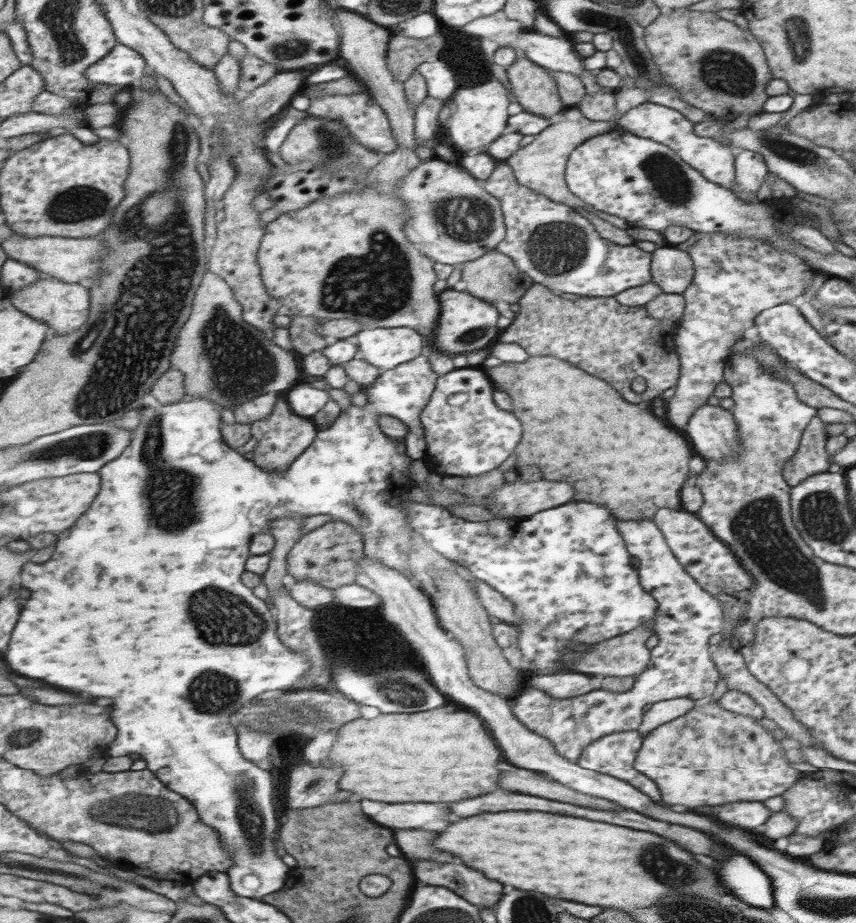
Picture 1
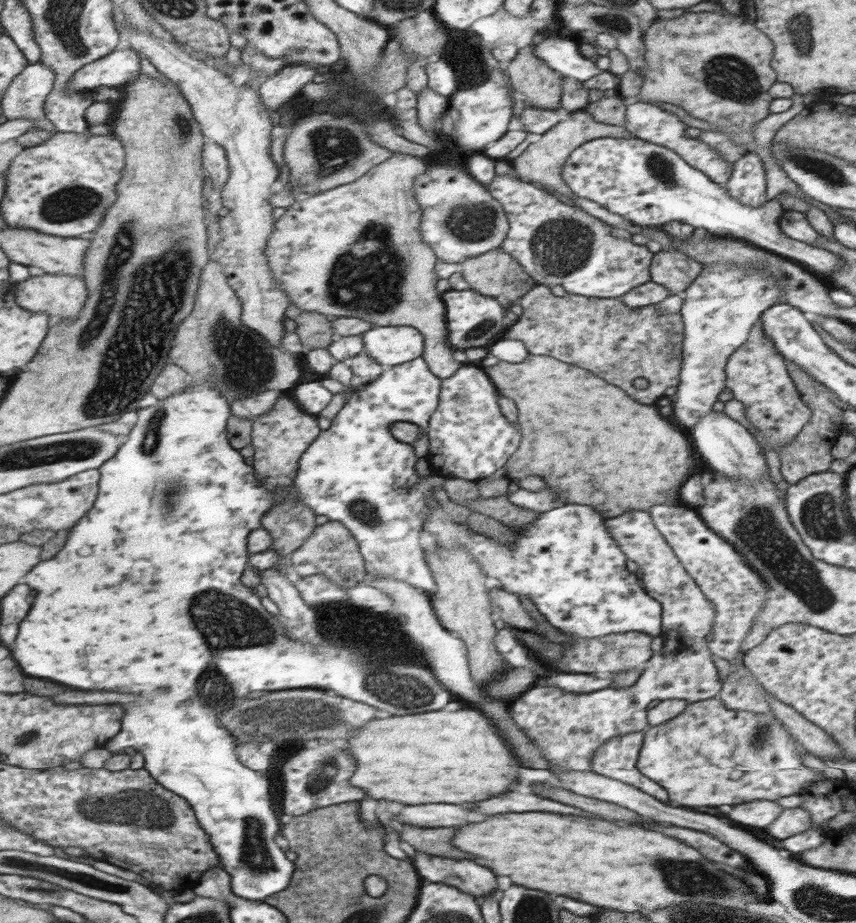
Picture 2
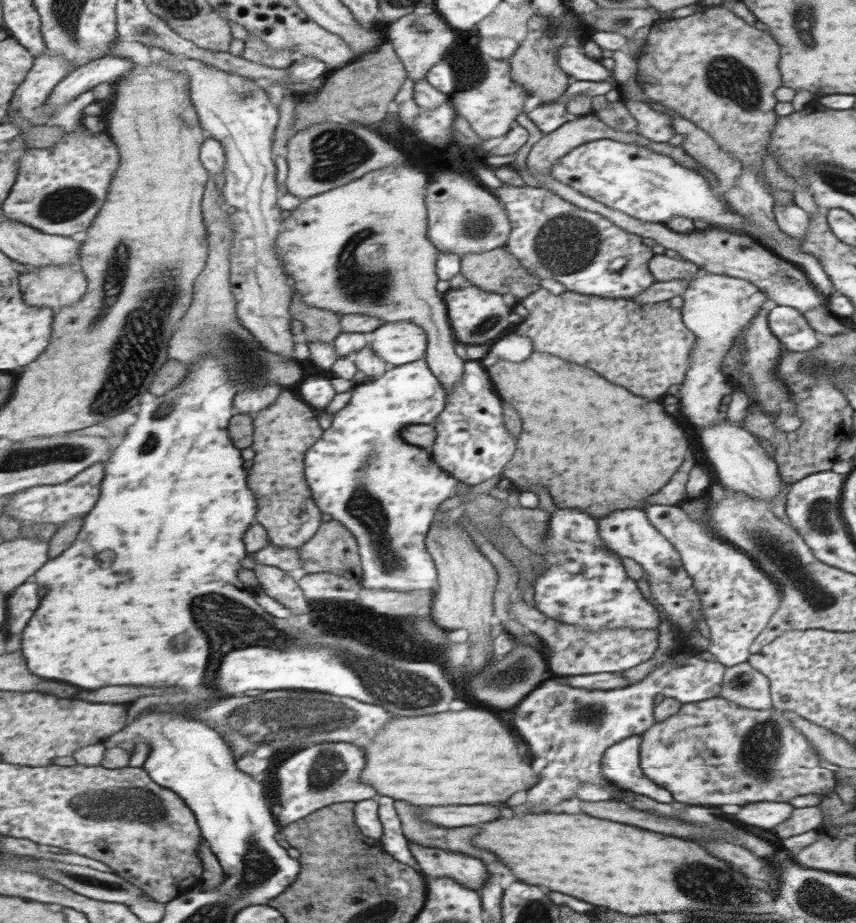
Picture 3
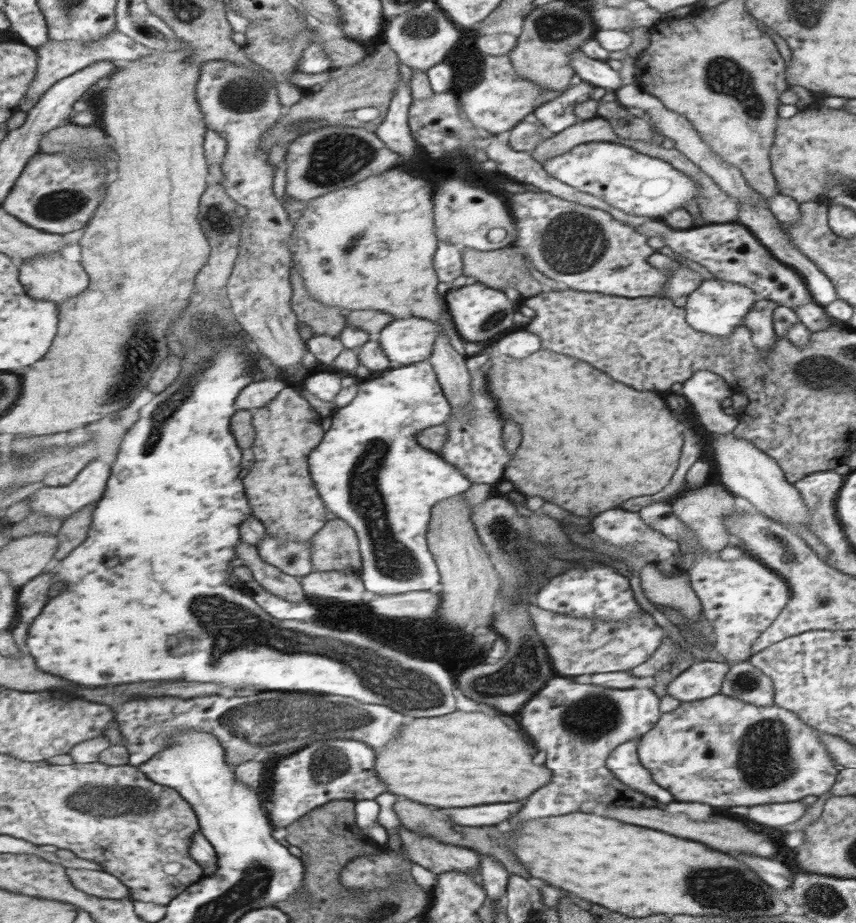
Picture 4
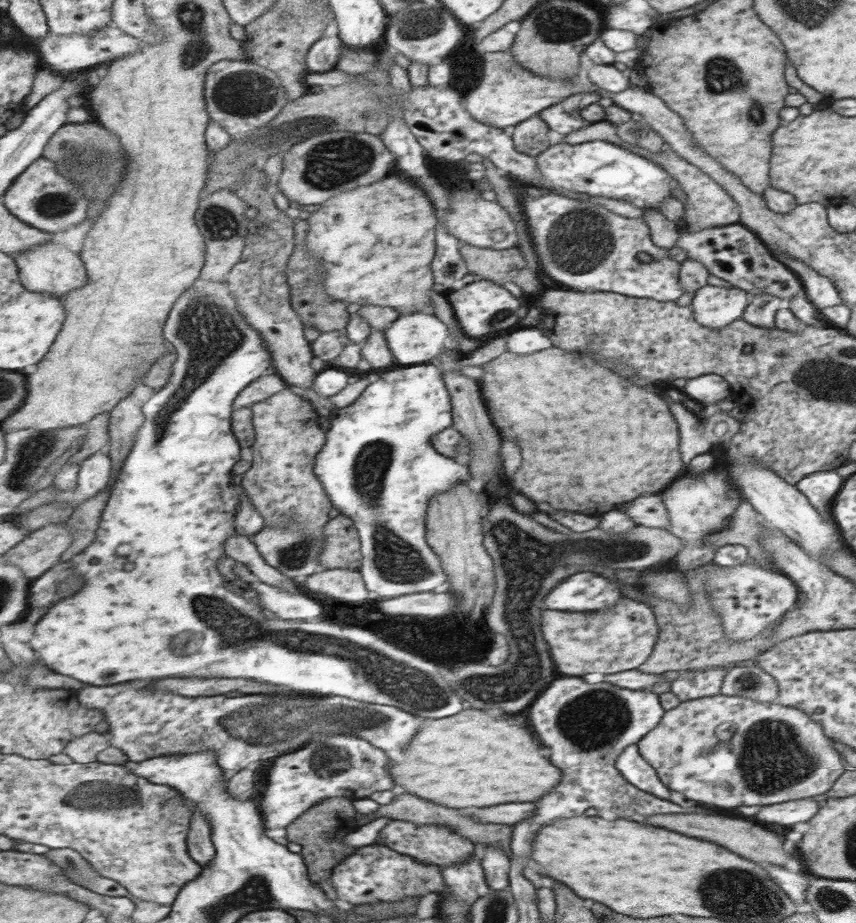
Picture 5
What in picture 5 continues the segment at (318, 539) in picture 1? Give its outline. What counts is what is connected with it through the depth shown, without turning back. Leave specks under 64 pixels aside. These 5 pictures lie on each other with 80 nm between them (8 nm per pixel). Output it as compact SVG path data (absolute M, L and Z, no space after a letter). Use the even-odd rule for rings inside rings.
M339 514L326 524L323 532L326 534L326 544L319 562L329 570L361 570L362 544L355 521L346 514Z

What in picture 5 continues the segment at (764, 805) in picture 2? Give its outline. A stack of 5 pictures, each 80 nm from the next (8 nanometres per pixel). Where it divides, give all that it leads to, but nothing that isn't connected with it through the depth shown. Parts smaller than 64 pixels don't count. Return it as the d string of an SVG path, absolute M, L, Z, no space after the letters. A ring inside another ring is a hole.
M810 798L790 800L781 804L773 804L767 808L761 808L755 814L755 820L769 822L769 824L797 824L797 822L808 822L814 815L818 814L820 803Z

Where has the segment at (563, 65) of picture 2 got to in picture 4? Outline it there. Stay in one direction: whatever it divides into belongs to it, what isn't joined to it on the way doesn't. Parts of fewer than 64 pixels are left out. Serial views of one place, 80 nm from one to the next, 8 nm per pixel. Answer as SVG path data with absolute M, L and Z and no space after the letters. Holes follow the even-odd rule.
M578 50L571 54L571 66L579 73L577 79L589 85L603 88L607 92L615 92L622 86L619 73L611 69L605 61L585 57Z

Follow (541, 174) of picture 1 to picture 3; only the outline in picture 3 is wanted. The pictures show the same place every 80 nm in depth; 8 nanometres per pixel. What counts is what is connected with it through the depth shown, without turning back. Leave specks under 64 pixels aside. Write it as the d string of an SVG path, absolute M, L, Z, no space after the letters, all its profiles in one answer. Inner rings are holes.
M592 113L577 117L573 116L569 122L564 122L561 126L559 126L559 128L553 130L553 132L543 134L538 142L535 143L534 149L530 150L528 156L525 158L525 166L527 166L527 170L529 170L529 174L531 174L531 176L533 173L551 175L550 168L554 160L566 155L572 148L575 148L580 144L599 139L611 139L628 142L629 144L637 144L639 146L644 146L645 148L650 148L653 152L658 152L659 154L664 154L665 156L671 156L674 160L686 165L687 168L694 169L695 172L699 172L705 176L706 180L711 184L711 187L713 187L713 191L715 191L715 186L717 185L716 176L707 169L702 169L699 165L696 165L695 160L691 159L689 155L686 155L680 146L672 146L668 143L656 143L647 140L647 138L641 136L635 131L619 132L618 130L613 130L613 128L609 128L609 126L603 124L603 122L601 122L599 118Z

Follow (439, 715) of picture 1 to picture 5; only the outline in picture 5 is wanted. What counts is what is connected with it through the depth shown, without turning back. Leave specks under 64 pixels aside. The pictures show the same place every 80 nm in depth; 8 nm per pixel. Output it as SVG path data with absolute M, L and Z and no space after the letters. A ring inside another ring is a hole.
M477 708L463 710L459 716L422 722L419 736L405 748L405 758L392 759L393 776L409 794L449 808L485 808L507 802L535 802L561 778L559 770L539 756L537 738L523 726L493 718Z

